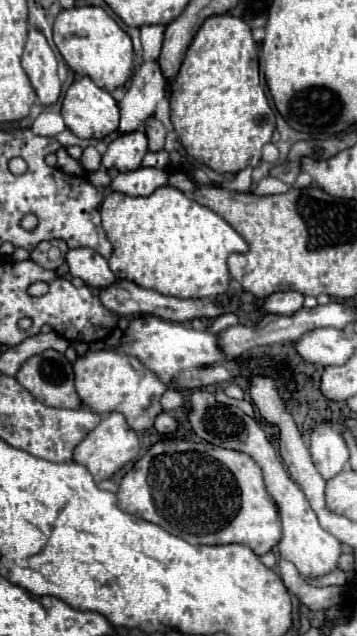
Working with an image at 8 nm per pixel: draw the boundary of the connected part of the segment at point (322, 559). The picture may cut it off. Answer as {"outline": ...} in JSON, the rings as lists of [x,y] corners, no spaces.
{"outline":[[[195,390],[189,396],[187,420],[191,424],[193,434],[199,436],[201,440],[205,440],[213,446],[219,446],[219,448],[243,452],[259,464],[259,468],[263,470],[265,488],[267,488],[269,496],[275,500],[279,514],[281,514],[283,536],[277,544],[279,556],[293,562],[303,576],[323,576],[323,574],[333,572],[337,568],[337,560],[341,556],[341,542],[333,534],[329,534],[327,530],[321,528],[317,514],[309,506],[309,502],[307,502],[305,494],[301,492],[301,488],[297,486],[297,482],[289,476],[287,468],[283,466],[275,446],[271,444],[271,440],[269,440],[267,432],[261,428],[261,424],[255,418],[247,416],[237,406],[219,404],[215,400],[215,394],[207,392],[207,390]]]}

